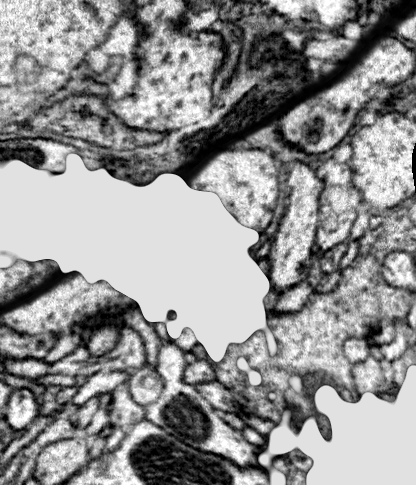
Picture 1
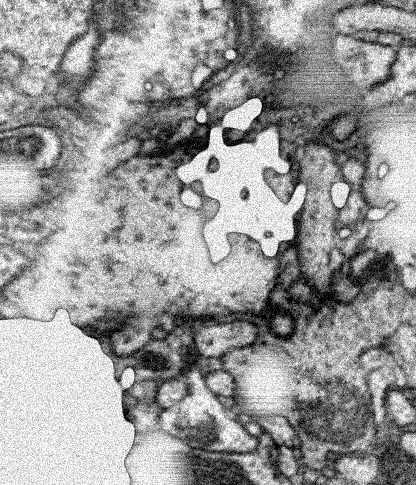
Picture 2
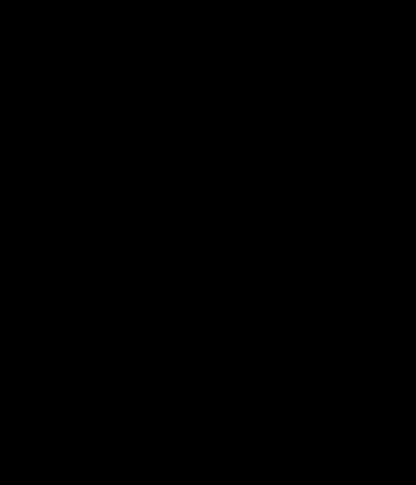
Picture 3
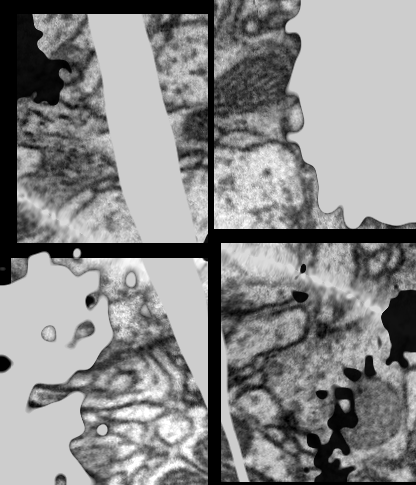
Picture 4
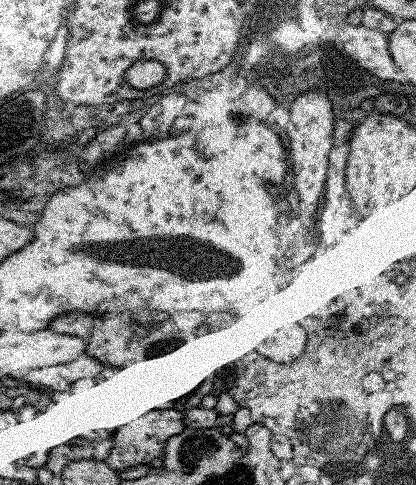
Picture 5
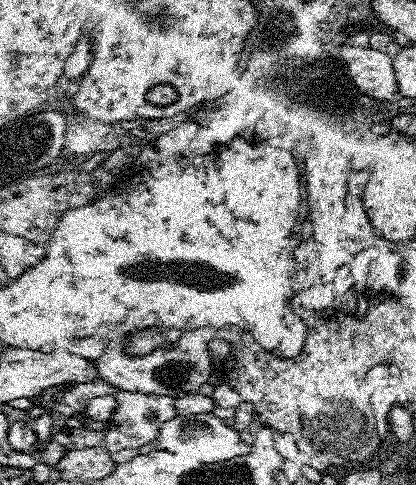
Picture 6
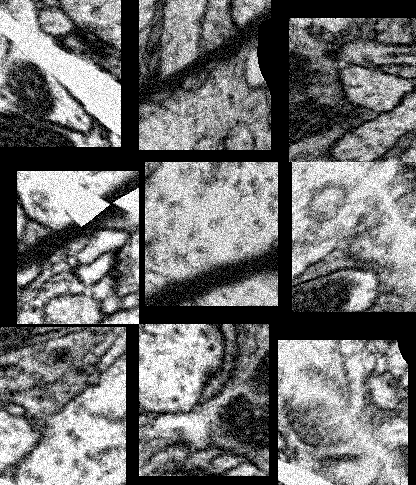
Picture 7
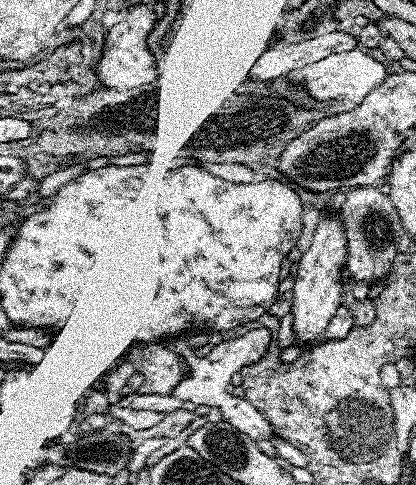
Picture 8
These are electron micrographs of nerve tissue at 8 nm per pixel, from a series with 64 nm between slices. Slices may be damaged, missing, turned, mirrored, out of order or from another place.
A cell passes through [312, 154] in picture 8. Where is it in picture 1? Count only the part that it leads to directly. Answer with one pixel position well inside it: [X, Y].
[319, 123]

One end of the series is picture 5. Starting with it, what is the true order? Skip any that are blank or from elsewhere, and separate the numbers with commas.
5, 6, 2, 7, 1, 4, 8

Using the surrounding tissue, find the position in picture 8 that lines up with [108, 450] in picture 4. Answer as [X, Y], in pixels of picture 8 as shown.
[118, 441]

